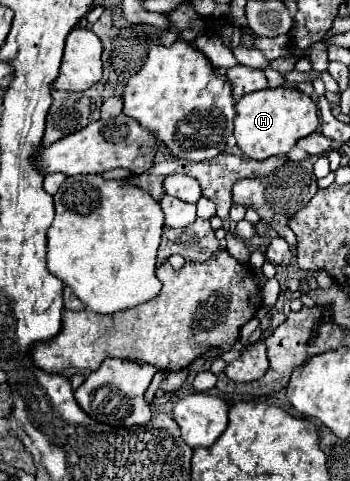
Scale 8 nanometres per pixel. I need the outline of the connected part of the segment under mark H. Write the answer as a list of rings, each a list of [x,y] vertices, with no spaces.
[[[291,87],[247,93],[237,101],[235,109],[237,109],[237,117],[235,117],[237,147],[243,151],[245,157],[251,157],[257,161],[263,161],[273,155],[289,153],[291,147],[301,137],[311,135],[319,127],[317,105],[313,103],[313,99]]]

